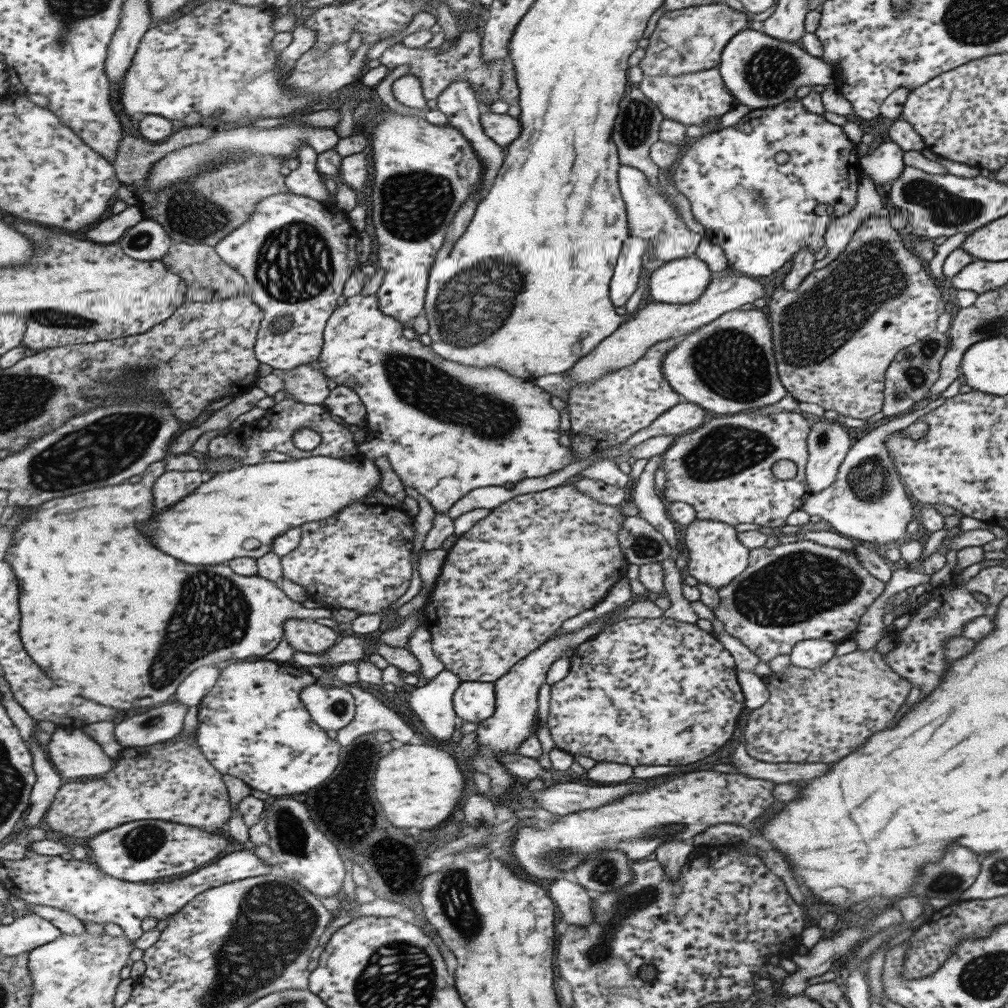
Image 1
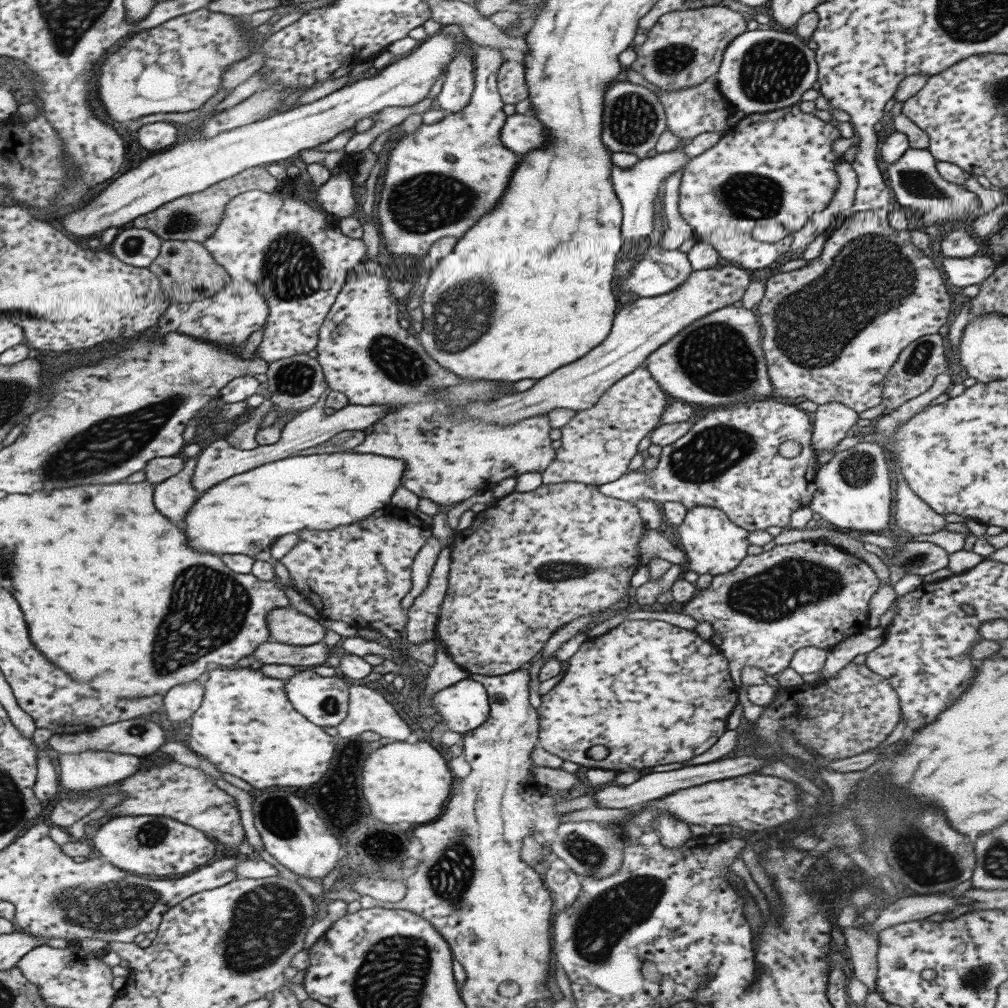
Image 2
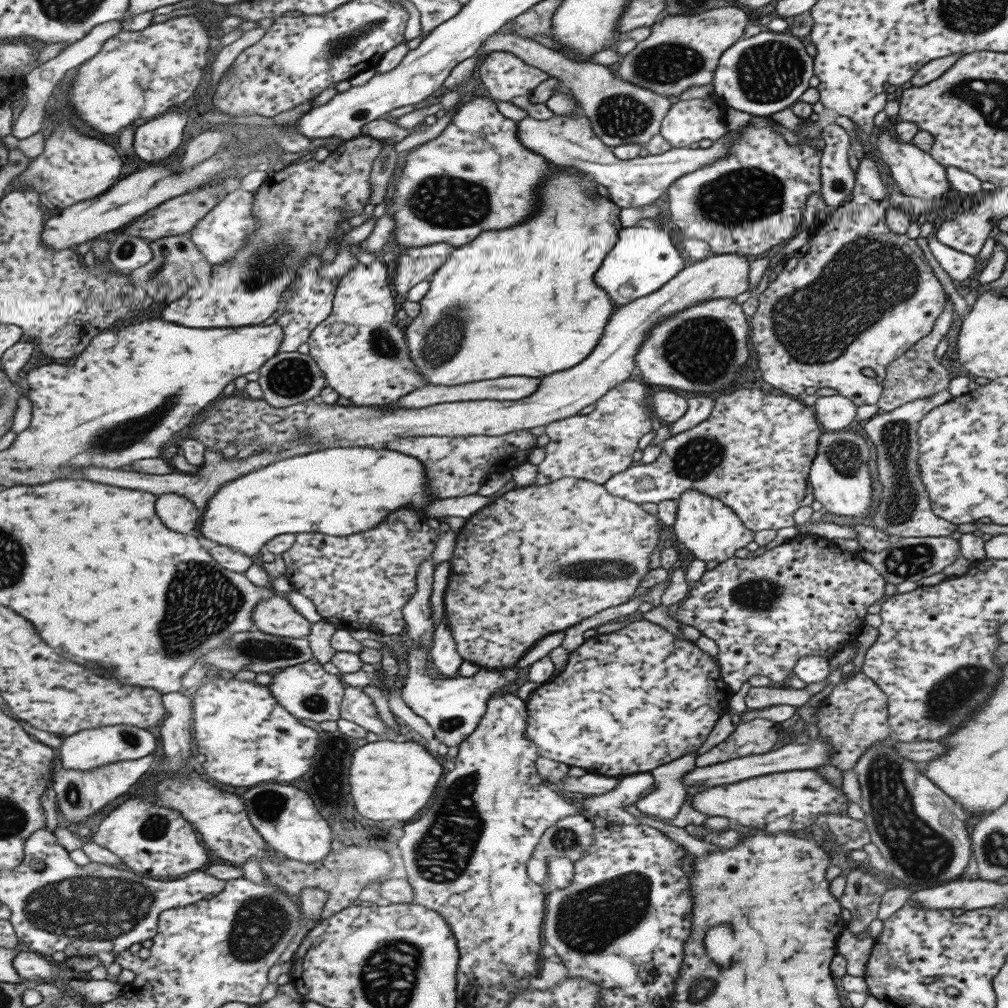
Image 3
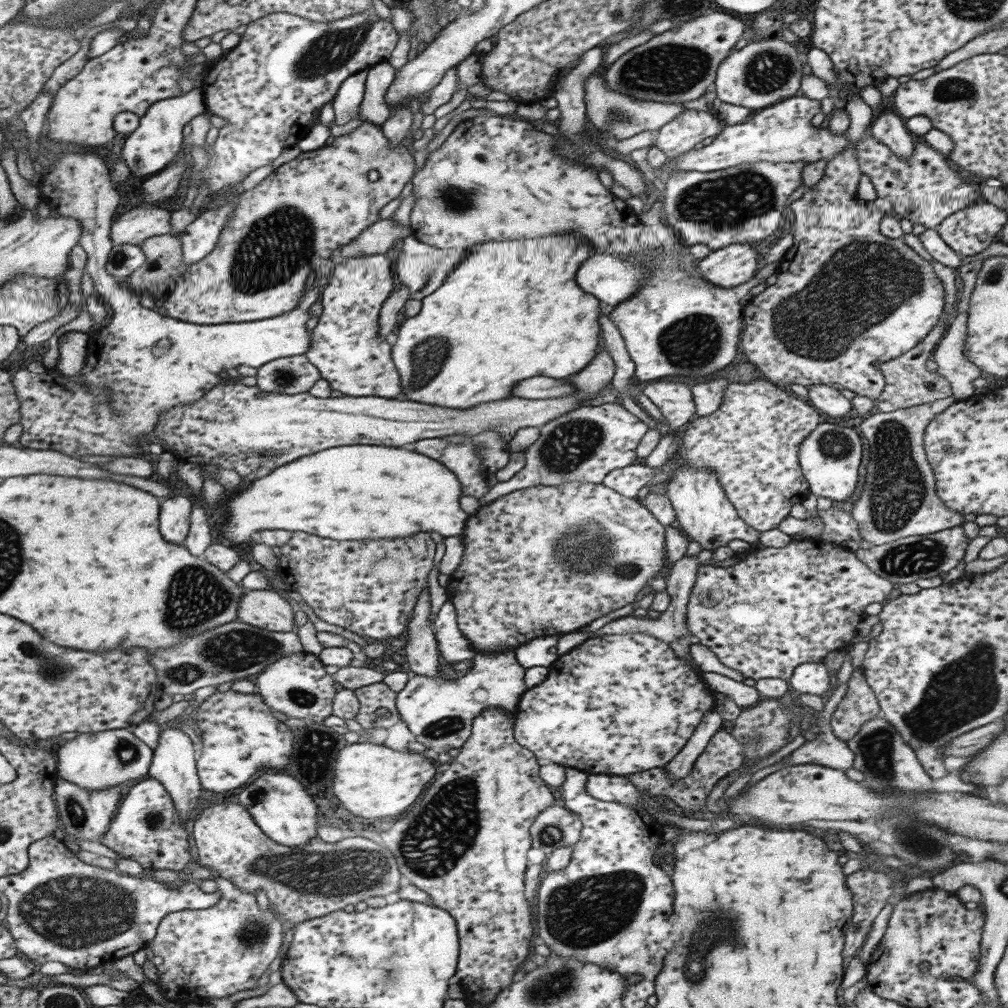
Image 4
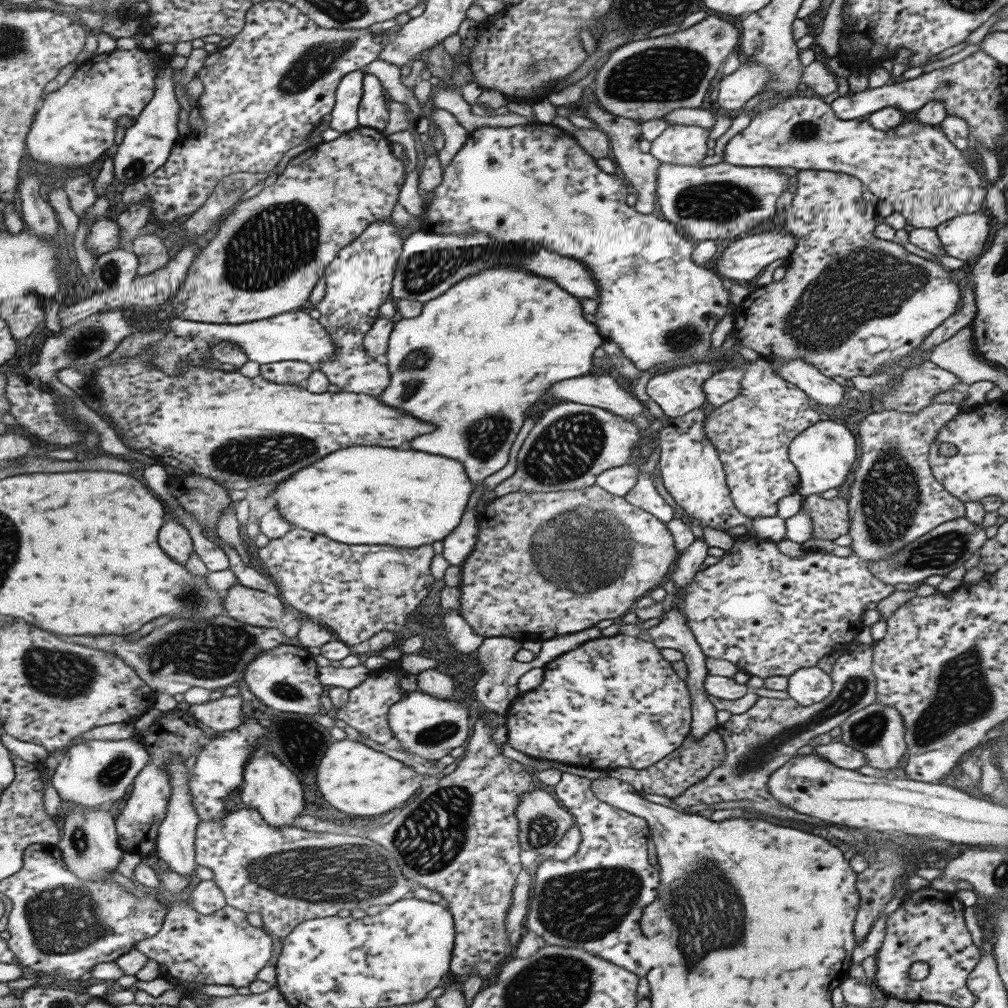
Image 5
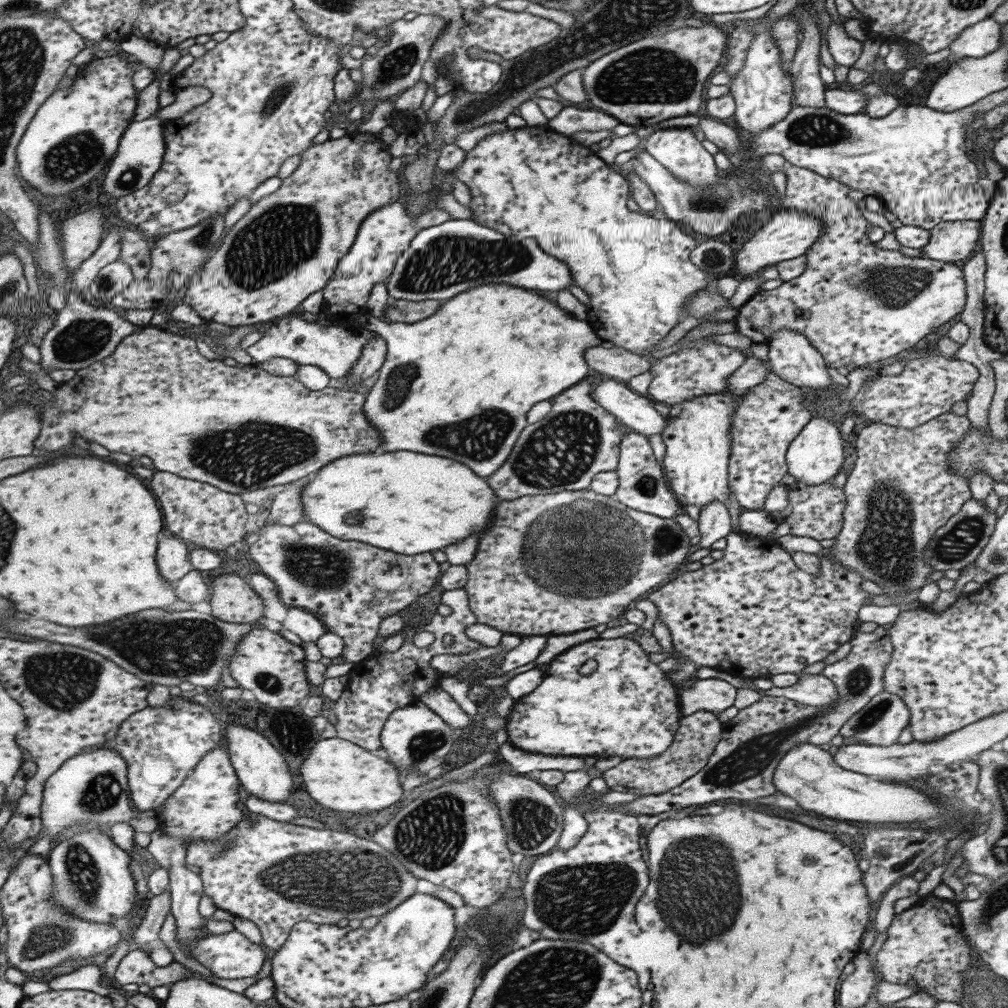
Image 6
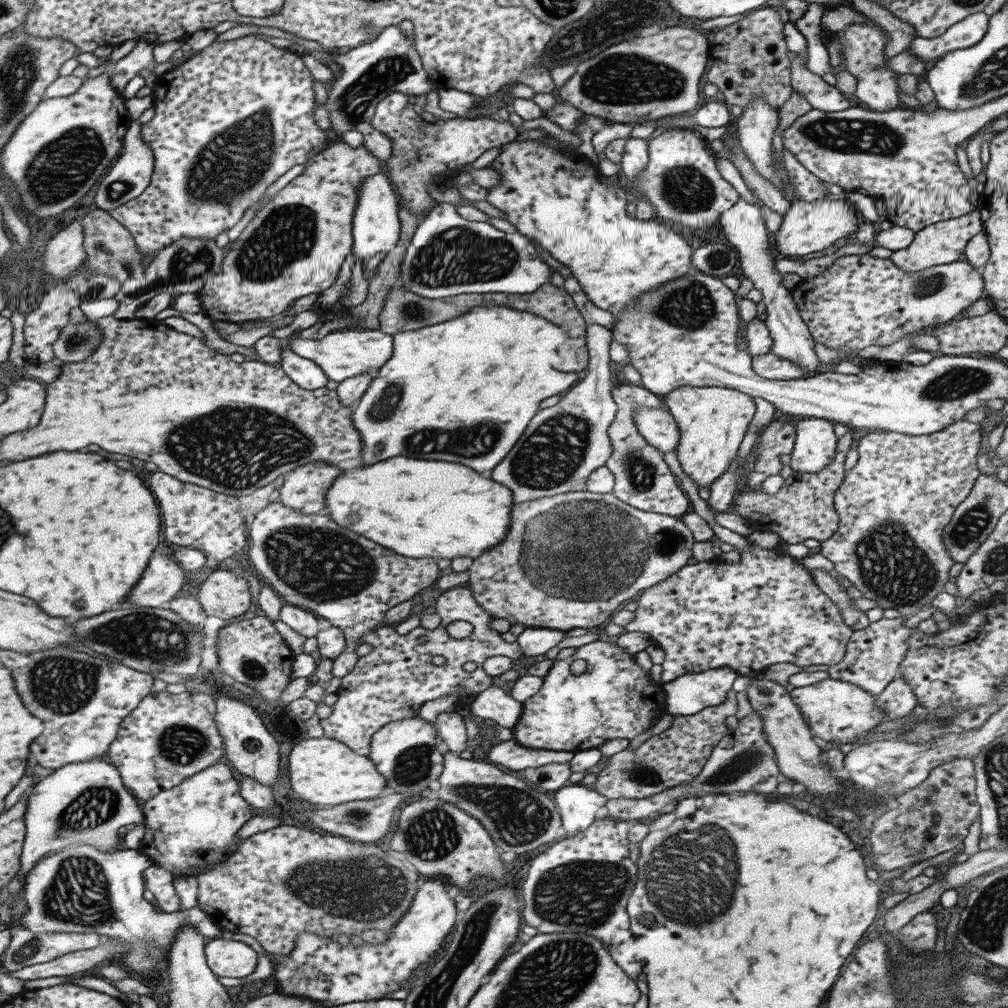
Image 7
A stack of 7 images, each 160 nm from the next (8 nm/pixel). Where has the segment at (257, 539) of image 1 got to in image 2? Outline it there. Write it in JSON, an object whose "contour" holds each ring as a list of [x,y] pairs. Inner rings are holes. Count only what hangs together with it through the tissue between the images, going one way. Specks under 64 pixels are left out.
{"contour":[[[351,450],[267,462],[209,488],[187,512],[185,536],[197,550],[214,555],[244,554],[268,562],[269,546],[283,534],[303,528],[331,530],[359,522],[388,505],[403,472],[401,459]]]}

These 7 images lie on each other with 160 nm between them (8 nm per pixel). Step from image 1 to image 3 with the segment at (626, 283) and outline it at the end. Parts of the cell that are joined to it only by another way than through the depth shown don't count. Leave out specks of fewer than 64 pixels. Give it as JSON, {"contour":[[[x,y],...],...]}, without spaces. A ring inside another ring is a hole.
{"contour":[[[582,113],[553,115],[551,120],[546,121],[535,121],[527,116],[517,121],[515,126],[515,136],[519,144],[546,158],[555,166],[574,168],[589,176],[596,185],[605,186],[611,196],[611,202],[620,209],[653,204],[677,178],[699,170],[725,156],[730,149],[731,141],[737,135],[739,131],[728,131],[725,136],[713,141],[708,148],[671,147],[661,154],[621,160],[615,158],[610,147],[605,146],[593,135],[589,119]]]}

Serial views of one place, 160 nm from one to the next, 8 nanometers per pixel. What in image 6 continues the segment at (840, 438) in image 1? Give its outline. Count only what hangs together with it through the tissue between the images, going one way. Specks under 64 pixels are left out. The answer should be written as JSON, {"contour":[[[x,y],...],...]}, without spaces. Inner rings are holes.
{"contour":[[[791,329],[776,330],[768,342],[767,361],[771,365],[772,372],[781,380],[799,387],[801,390],[813,388],[823,391],[835,387],[826,371],[826,364],[820,352],[817,352],[807,337],[800,335]]]}

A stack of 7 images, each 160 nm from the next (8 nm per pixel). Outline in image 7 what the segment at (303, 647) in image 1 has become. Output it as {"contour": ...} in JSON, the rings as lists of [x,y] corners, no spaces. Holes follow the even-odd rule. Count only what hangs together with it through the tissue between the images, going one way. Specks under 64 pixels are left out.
{"contour":[[[239,568],[227,571],[217,569],[210,573],[201,583],[195,598],[201,604],[201,609],[206,616],[214,616],[227,620],[241,616],[247,612],[251,604],[251,593],[248,589],[249,583],[241,575]]]}

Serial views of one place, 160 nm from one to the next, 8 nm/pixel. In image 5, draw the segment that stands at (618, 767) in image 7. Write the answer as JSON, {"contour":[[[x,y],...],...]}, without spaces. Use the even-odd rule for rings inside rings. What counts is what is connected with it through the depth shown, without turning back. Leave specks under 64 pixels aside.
{"contour":[[[708,730],[704,737],[694,739],[691,735],[685,735],[683,742],[673,750],[673,753],[654,762],[651,766],[644,769],[616,768],[608,771],[611,778],[616,778],[621,782],[631,785],[638,794],[656,794],[675,798],[679,796],[685,788],[699,782],[705,778],[709,771],[721,764],[725,757],[724,742],[714,731]]]}

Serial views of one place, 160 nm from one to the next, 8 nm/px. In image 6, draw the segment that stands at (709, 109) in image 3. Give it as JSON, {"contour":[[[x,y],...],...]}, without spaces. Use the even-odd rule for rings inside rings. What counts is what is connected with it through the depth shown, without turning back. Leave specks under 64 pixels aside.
{"contour":[[[694,128],[661,129],[654,131],[644,142],[644,150],[647,151],[663,168],[666,168],[675,178],[684,180],[691,186],[709,186],[717,184],[719,170],[713,163],[713,157],[701,142],[695,138]]]}

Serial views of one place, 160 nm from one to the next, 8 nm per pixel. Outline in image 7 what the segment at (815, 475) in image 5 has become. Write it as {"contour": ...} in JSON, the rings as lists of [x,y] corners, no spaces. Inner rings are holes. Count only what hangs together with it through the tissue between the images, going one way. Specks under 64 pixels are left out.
{"contour":[[[804,417],[794,423],[795,440],[790,455],[793,471],[817,474],[833,458],[836,440],[833,423],[822,418]]]}

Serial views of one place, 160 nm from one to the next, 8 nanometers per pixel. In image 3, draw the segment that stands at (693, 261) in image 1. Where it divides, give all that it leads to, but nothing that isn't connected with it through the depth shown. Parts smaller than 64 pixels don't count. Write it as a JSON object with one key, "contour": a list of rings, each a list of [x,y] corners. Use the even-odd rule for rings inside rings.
{"contour":[[[653,224],[635,225],[621,230],[617,242],[593,274],[593,282],[607,293],[615,306],[651,294],[683,268],[683,259],[673,247],[669,234]]]}

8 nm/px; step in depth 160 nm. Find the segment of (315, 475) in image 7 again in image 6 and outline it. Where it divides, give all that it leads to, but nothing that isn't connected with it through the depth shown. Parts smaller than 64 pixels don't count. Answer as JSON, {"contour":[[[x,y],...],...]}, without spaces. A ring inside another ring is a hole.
{"contour":[[[287,484],[283,492],[279,492],[271,501],[267,521],[280,525],[294,525],[304,521],[303,508],[299,502],[299,493],[303,486]]]}

